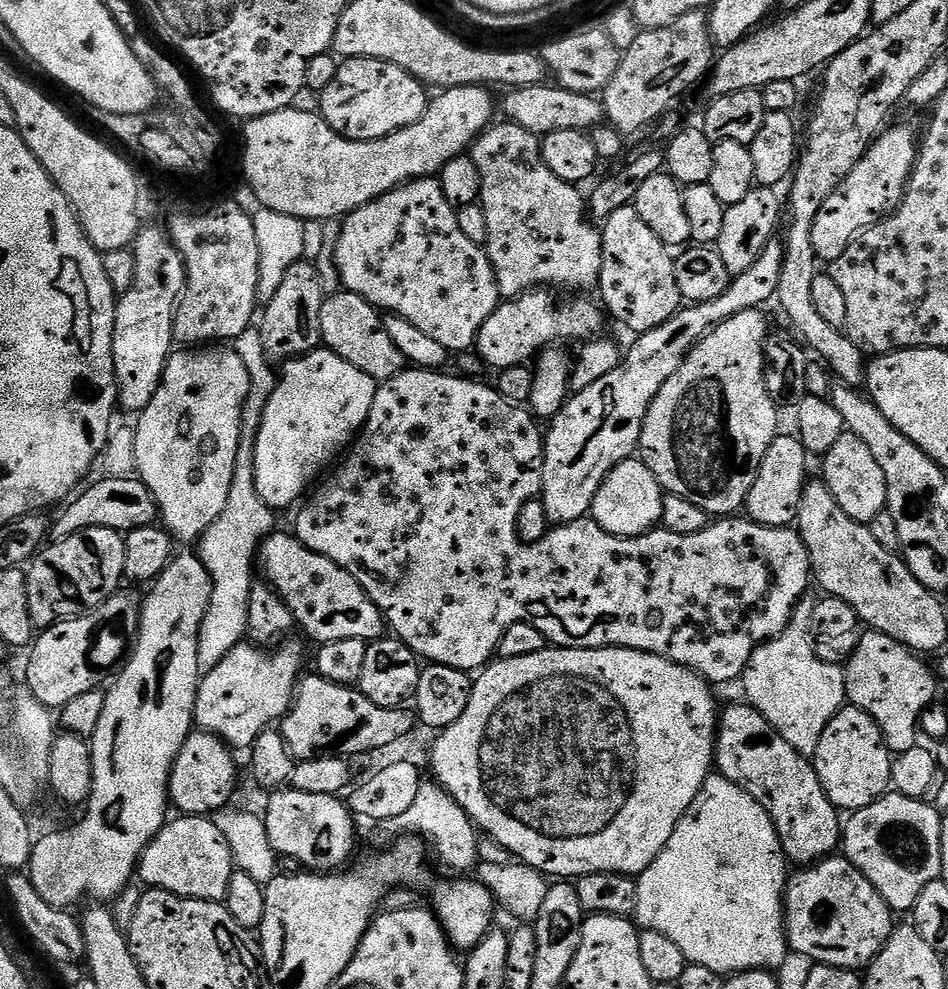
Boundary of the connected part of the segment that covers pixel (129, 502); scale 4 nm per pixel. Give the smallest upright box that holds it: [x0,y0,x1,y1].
[50,478,157,541]

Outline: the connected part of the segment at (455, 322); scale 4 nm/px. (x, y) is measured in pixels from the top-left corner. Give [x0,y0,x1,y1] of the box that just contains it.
[334,179,502,354]

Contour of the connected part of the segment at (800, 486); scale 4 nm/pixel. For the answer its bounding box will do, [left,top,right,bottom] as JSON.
[744,435,810,528]

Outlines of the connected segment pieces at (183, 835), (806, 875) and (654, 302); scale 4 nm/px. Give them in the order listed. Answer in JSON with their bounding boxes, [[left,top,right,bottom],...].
[[138,815,234,902],[784,854,894,969],[598,206,682,334]]

